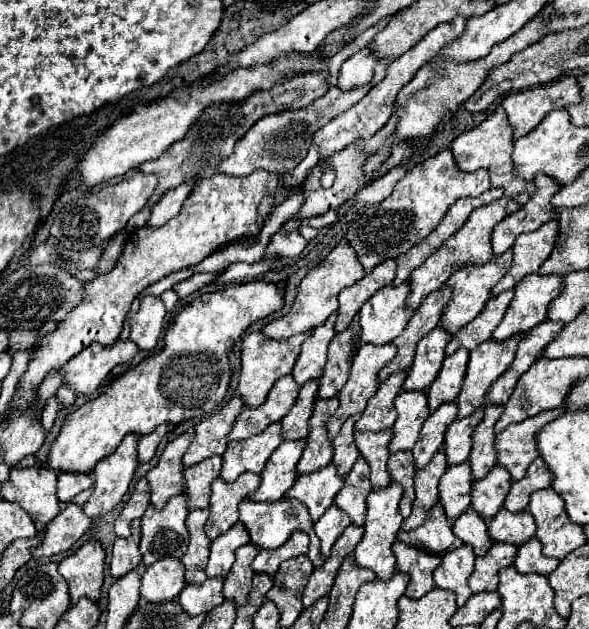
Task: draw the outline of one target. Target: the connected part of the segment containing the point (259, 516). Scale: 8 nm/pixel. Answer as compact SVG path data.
M244 500L240 504L240 522L246 526L248 534L250 534L250 542L254 546L260 546L260 550L276 550L280 548L294 532L306 532L310 537L308 558L318 568L324 564L324 560L320 558L320 542L314 534L312 528L312 520L308 518L308 510L304 510L304 506L300 506L300 502L288 502L288 500L278 500L278 502L252 502L252 500Z

